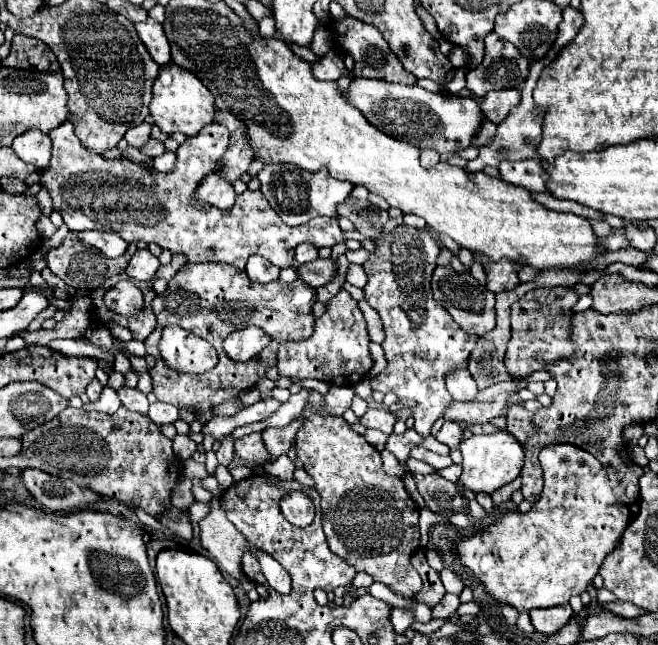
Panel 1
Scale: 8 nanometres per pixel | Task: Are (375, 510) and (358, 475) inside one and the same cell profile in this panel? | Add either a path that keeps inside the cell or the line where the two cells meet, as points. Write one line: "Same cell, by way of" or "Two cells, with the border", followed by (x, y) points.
Same cell, by way of (362, 488)

